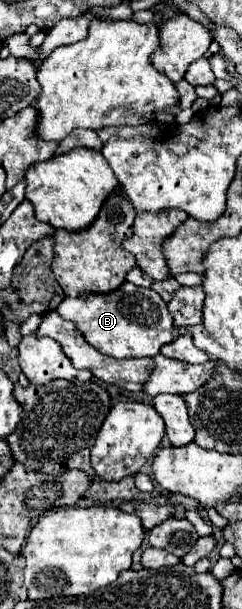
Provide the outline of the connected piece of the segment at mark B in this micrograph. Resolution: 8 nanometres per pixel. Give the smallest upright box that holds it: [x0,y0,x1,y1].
[56,281,180,359]

